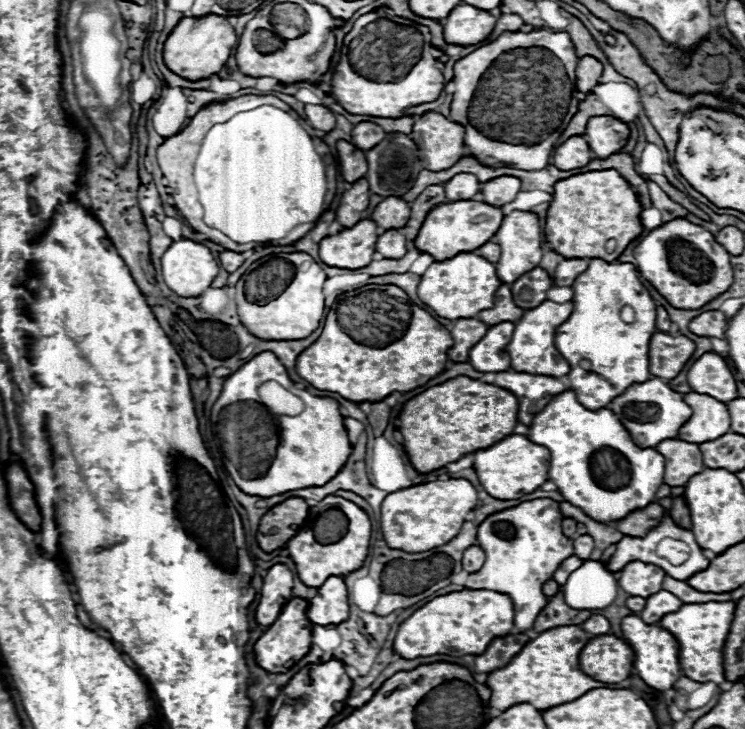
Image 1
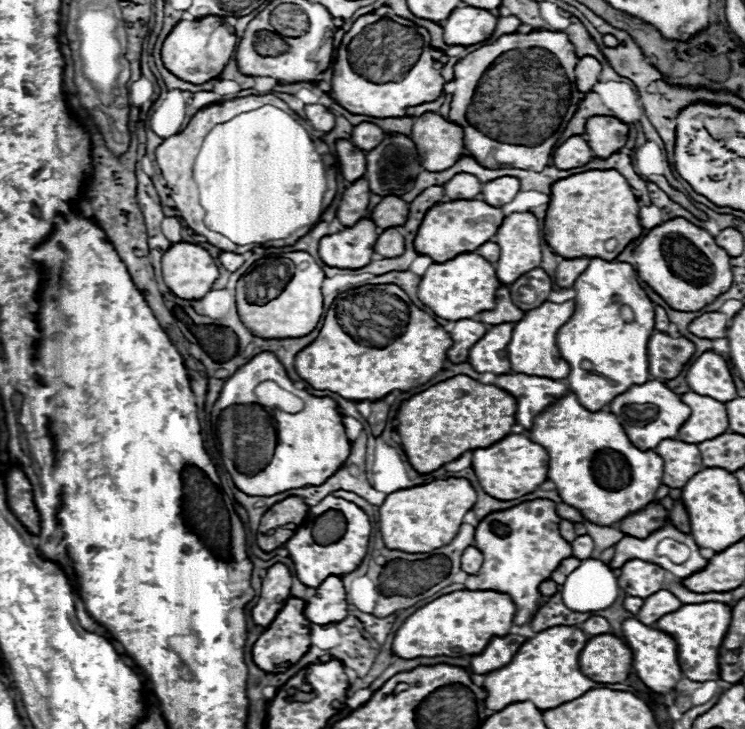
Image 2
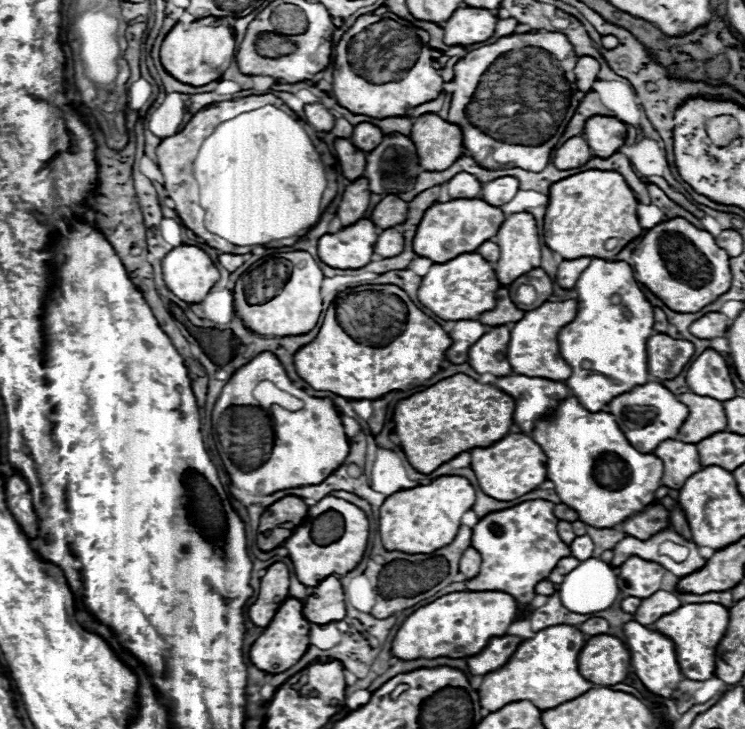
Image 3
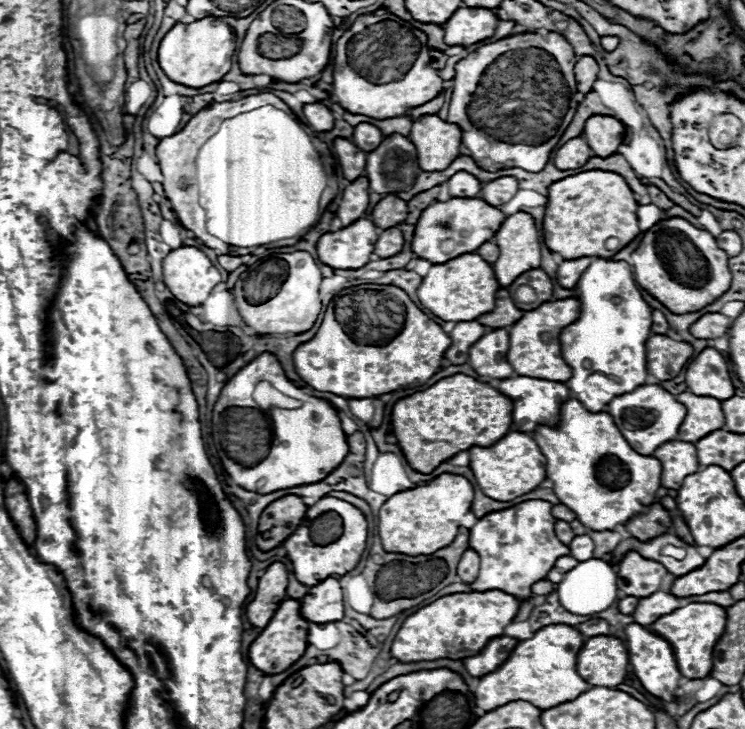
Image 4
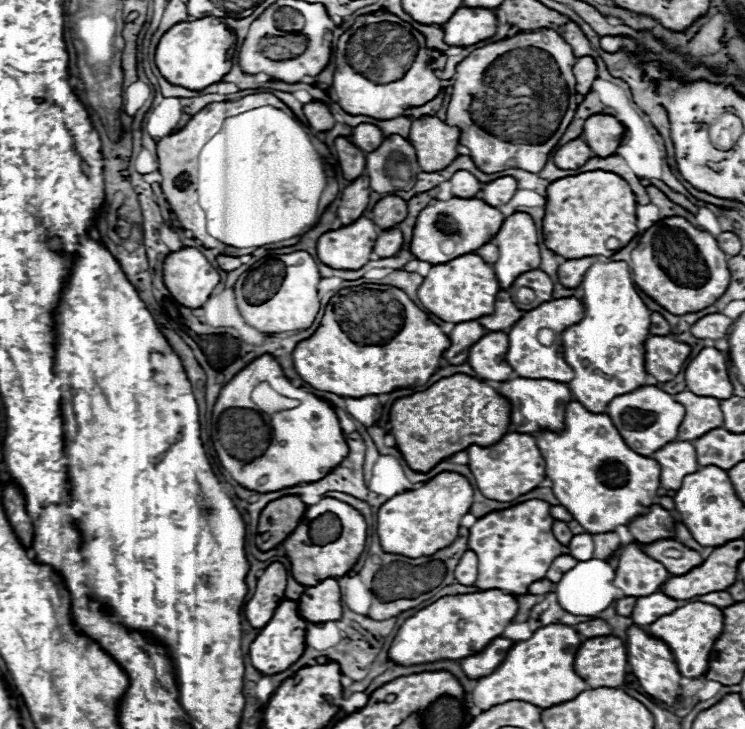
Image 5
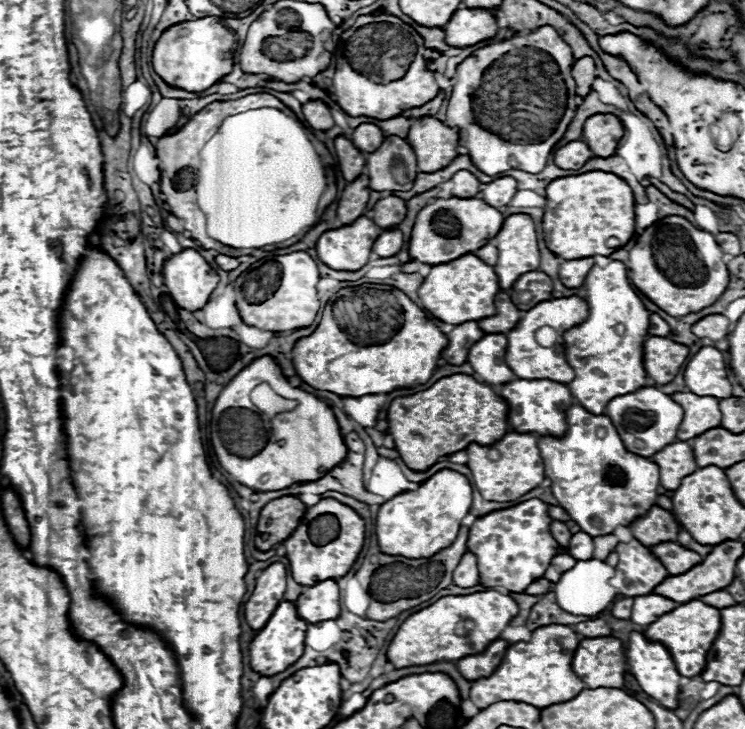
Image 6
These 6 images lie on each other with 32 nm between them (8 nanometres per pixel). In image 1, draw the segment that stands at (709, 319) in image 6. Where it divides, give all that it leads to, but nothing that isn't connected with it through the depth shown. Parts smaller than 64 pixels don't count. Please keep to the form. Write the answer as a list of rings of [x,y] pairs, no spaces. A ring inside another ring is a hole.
[[[708,310],[690,320],[690,332],[708,338],[724,338],[728,318],[720,310]]]

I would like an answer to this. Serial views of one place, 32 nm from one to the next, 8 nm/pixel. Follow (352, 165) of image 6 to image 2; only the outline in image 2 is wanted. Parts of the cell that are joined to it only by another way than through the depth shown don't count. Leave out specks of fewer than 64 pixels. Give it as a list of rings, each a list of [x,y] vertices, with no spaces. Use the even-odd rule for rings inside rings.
[[[338,140],[336,154],[338,154],[338,162],[340,162],[340,172],[348,182],[354,182],[356,178],[364,176],[366,154],[360,148],[356,148],[350,140]]]

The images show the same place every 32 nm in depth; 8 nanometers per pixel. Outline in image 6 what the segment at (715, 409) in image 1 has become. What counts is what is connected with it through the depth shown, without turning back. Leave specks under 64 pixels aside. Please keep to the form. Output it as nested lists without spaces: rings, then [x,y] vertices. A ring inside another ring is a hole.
[[[676,392],[672,398],[684,408],[684,420],[678,428],[678,440],[692,440],[704,430],[722,424],[722,412],[718,400],[712,396],[696,396],[692,392]]]

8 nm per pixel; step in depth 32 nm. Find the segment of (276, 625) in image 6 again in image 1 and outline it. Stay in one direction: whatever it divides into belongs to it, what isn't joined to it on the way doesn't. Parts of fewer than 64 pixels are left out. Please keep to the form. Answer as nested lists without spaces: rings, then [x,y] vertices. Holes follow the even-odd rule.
[[[290,598],[286,602],[286,606],[282,608],[276,622],[272,626],[268,626],[268,630],[254,644],[256,662],[260,668],[264,668],[266,672],[272,672],[272,674],[280,674],[280,672],[286,672],[288,666],[302,660],[310,652],[310,648],[312,648],[312,622],[308,620],[306,610],[308,610],[308,600],[304,600],[304,598]]]

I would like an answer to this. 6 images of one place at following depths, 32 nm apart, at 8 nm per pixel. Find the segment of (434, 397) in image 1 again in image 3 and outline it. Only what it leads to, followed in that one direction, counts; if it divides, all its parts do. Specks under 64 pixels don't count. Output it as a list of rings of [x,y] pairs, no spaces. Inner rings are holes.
[[[456,374],[424,392],[400,400],[394,410],[396,434],[412,468],[430,474],[460,452],[486,448],[504,438],[514,424],[514,408],[514,398],[496,386],[480,384],[466,374]]]

